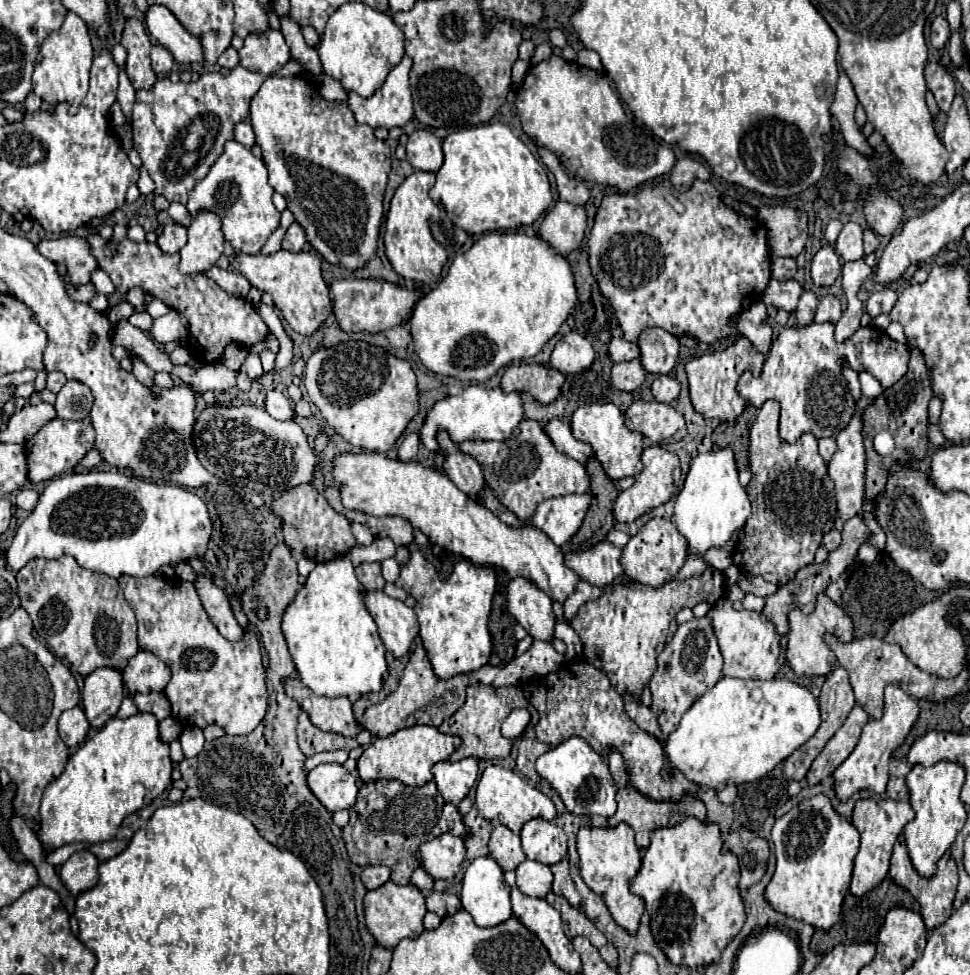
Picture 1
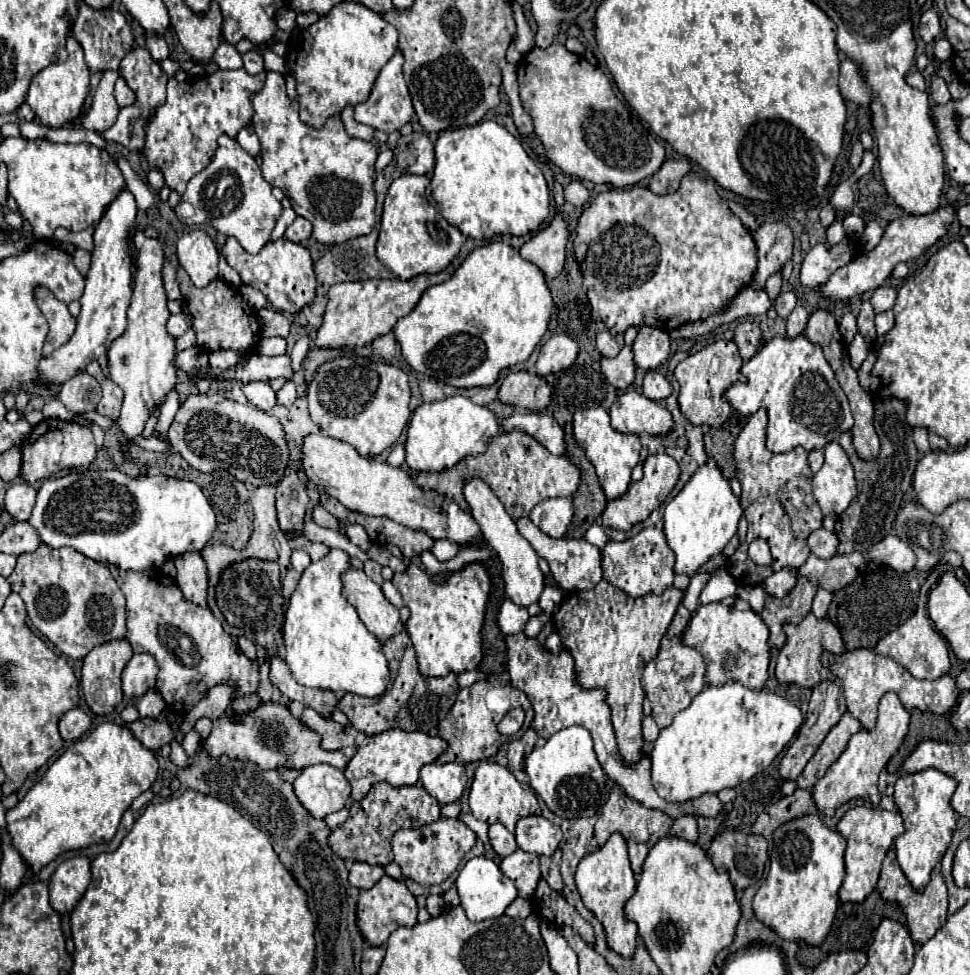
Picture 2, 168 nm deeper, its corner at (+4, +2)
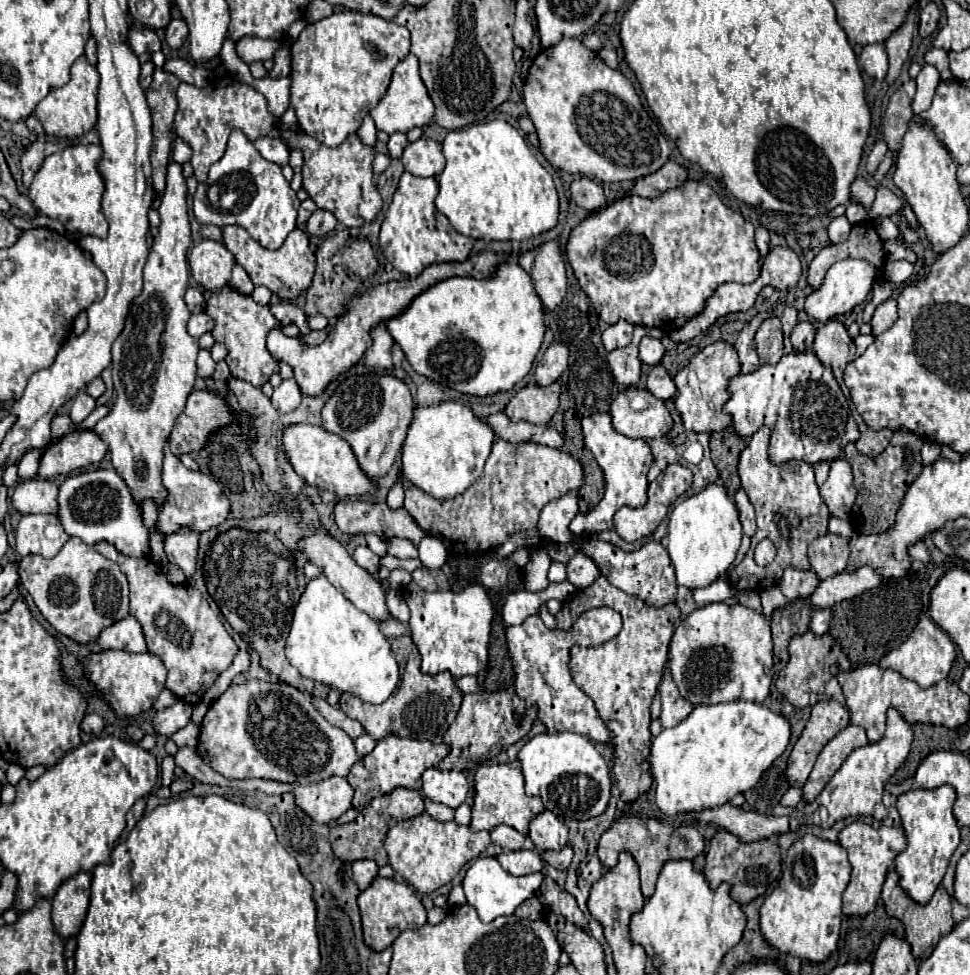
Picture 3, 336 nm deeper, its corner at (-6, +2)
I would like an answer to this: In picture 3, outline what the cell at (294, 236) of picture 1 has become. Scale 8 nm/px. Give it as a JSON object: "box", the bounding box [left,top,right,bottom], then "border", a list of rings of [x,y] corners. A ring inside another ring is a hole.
{"box":[306,210,338,236],"border":[[[316,210],[316,212],[308,218],[306,226],[308,226],[308,232],[310,232],[312,236],[326,236],[326,234],[330,234],[330,232],[338,226],[338,220],[336,220],[336,216],[334,216],[332,212],[328,212],[328,210]]]}

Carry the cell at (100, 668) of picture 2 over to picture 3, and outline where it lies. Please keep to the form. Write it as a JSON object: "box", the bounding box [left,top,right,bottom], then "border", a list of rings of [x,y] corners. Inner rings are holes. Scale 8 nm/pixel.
{"box":[100,614,146,652],"border":[[[128,614],[122,620],[114,622],[100,634],[100,650],[128,650],[128,652],[146,652],[146,640],[142,634],[140,622]]]}

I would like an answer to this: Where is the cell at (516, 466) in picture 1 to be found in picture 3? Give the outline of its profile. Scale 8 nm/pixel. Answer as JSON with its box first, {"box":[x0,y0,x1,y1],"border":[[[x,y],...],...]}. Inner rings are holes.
{"box":[404,440,582,556],"border":[[[494,440],[482,476],[454,500],[430,500],[426,492],[410,486],[406,490],[404,508],[416,524],[430,536],[438,536],[446,550],[454,556],[484,554],[506,542],[508,536],[530,530],[538,524],[540,510],[554,498],[578,492],[582,486],[582,466],[568,452],[524,442],[510,444]]]}

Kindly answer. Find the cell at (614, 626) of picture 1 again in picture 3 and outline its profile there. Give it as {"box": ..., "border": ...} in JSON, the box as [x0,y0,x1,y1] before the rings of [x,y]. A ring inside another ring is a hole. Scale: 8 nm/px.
{"box":[554,576,680,802],"border":[[[598,576],[598,580],[592,586],[580,590],[572,600],[562,604],[562,608],[554,616],[556,626],[560,630],[570,630],[582,612],[600,606],[610,606],[622,614],[624,626],[620,634],[596,648],[574,646],[570,650],[568,666],[576,686],[594,700],[598,716],[612,732],[612,776],[620,790],[620,798],[624,802],[634,802],[652,786],[648,764],[644,760],[652,742],[652,734],[648,730],[650,704],[662,680],[664,666],[668,662],[668,644],[676,620],[680,618],[680,610],[676,608],[676,604],[666,604],[664,608],[648,606],[640,598],[628,596],[616,586],[610,586],[610,582],[604,576]]]}

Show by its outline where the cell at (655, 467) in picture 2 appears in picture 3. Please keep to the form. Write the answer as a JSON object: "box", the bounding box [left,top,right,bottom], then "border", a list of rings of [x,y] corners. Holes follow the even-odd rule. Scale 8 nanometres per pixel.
{"box":[614,464,692,542],"border":[[[670,464],[654,482],[650,482],[650,486],[648,486],[648,504],[646,506],[642,506],[642,508],[628,508],[628,506],[624,506],[624,508],[620,508],[616,512],[614,524],[616,524],[616,532],[620,534],[620,538],[626,540],[626,542],[636,542],[636,540],[642,540],[642,538],[654,534],[658,524],[668,514],[670,504],[678,496],[682,496],[690,486],[692,486],[692,472],[690,472],[690,468],[686,468],[682,464]]]}

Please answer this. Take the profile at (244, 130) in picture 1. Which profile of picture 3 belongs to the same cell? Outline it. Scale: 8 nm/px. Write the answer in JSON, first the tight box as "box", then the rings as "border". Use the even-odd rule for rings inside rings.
{"box":[254,136,290,166],"border":[[[264,136],[262,140],[256,140],[254,144],[256,144],[258,152],[260,152],[266,160],[270,160],[270,162],[274,162],[274,164],[278,164],[278,166],[286,166],[286,164],[288,164],[290,150],[288,150],[288,146],[286,146],[280,138]]]}

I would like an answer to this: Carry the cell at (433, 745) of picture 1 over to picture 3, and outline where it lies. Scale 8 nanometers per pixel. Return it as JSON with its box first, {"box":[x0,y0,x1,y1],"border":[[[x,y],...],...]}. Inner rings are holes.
{"box":[348,736,450,812],"border":[[[386,736],[382,740],[378,740],[376,748],[366,754],[364,758],[360,758],[350,774],[348,774],[348,782],[354,788],[354,798],[352,798],[352,808],[356,812],[362,812],[364,806],[382,794],[392,792],[394,788],[410,788],[410,790],[420,790],[422,788],[422,772],[426,768],[434,768],[446,754],[450,752],[450,748],[446,744],[432,744],[432,742],[420,742],[420,740],[412,740],[412,738],[398,738],[398,736]]]}

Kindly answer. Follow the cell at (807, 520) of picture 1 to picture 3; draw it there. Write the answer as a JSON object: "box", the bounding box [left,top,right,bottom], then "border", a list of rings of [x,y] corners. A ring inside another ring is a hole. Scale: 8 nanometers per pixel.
{"box":[728,426,830,590],"border":[[[762,426],[740,454],[738,476],[742,482],[742,490],[748,494],[748,500],[756,510],[756,532],[752,536],[752,546],[744,556],[744,560],[728,572],[728,582],[734,590],[758,590],[758,588],[764,590],[764,586],[774,586],[780,578],[778,572],[784,570],[786,566],[808,570],[810,568],[806,556],[808,544],[828,532],[830,512],[816,486],[812,466],[802,460],[772,464],[768,460],[768,436],[770,430]],[[760,536],[770,538],[778,550],[774,562],[770,562],[768,566],[758,566],[752,558],[754,546],[758,544]]]}

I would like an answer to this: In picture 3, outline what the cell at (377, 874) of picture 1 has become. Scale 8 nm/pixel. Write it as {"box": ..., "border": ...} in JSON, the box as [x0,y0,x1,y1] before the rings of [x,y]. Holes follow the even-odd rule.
{"box":[352,860,378,890],"border":[[[356,860],[352,862],[352,870],[354,870],[354,882],[358,884],[358,888],[366,890],[376,878],[378,864],[374,860]]]}

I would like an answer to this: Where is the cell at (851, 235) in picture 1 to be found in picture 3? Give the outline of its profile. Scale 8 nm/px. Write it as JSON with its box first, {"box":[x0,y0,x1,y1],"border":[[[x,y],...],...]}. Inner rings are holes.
{"box":[828,216,850,244],"border":[[[842,216],[842,218],[834,218],[830,224],[828,224],[828,238],[832,244],[840,244],[846,240],[846,236],[850,234],[850,222]]]}

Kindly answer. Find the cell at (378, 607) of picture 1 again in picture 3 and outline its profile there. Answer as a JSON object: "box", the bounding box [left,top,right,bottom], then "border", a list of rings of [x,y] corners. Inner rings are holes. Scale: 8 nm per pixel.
{"box":[298,526,390,622],"border":[[[320,526],[320,528],[316,528],[314,534],[300,538],[300,540],[298,540],[298,548],[302,550],[302,556],[304,556],[308,562],[316,564],[316,566],[322,570],[322,574],[330,580],[330,584],[334,584],[358,610],[366,612],[366,614],[368,614],[370,618],[374,618],[376,622],[382,622],[382,620],[388,620],[388,618],[390,618],[388,608],[386,608],[386,596],[384,596],[382,586],[380,586],[366,570],[362,570],[362,568],[354,562],[354,558],[348,554],[348,550],[346,550],[336,538],[332,538],[326,528]]]}

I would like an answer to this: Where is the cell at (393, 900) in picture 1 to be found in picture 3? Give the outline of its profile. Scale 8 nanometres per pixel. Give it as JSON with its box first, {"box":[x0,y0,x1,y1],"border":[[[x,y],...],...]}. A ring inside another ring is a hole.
{"box":[358,878,426,950],"border":[[[376,878],[364,892],[358,896],[358,906],[362,914],[362,930],[364,930],[364,942],[372,950],[384,950],[388,948],[402,930],[418,930],[426,924],[426,910],[416,896],[416,890],[406,882],[396,882],[392,878]]]}

